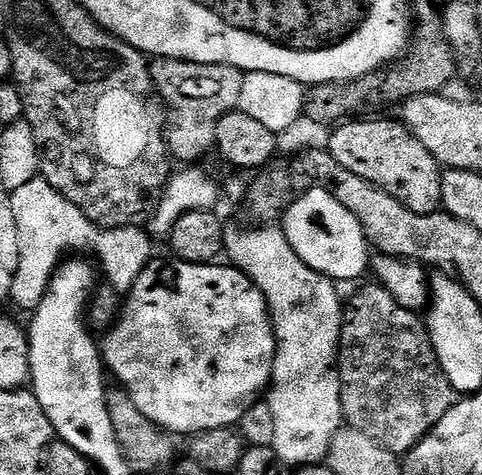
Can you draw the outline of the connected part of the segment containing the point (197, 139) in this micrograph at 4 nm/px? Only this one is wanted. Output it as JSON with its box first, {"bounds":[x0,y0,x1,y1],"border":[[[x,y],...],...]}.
{"bounds":[150,58,244,165],"border":[[[153,58],[150,63],[152,80],[156,86],[156,92],[164,100],[166,108],[166,138],[168,140],[168,154],[173,160],[181,159],[181,164],[192,165],[209,150],[216,146],[216,134],[218,133],[218,121],[226,117],[226,113],[237,110],[242,97],[242,81],[244,75],[237,67],[231,67],[228,63],[191,63],[185,59],[161,59]]]}

